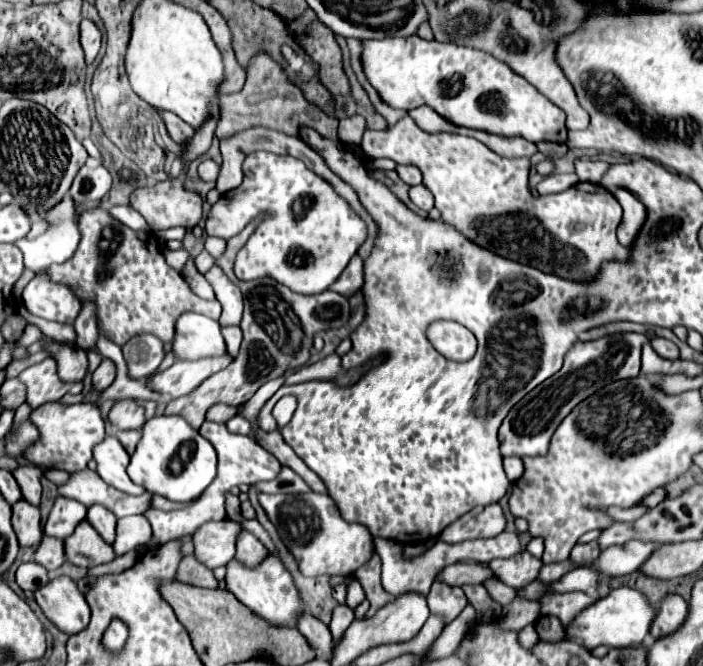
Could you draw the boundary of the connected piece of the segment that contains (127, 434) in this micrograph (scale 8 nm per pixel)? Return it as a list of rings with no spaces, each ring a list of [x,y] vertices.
[[[115,431],[115,435],[123,443],[123,447],[125,447],[125,451],[129,455],[135,451],[135,447],[137,447],[137,443],[141,439],[141,431]]]

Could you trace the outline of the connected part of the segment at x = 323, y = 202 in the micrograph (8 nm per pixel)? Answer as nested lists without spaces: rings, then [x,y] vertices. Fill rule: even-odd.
[[[257,151],[247,155],[243,173],[243,183],[221,195],[211,207],[205,223],[207,235],[227,241],[241,233],[261,211],[271,213],[239,251],[235,275],[243,281],[269,275],[301,295],[327,291],[367,239],[367,223],[329,181],[307,169],[305,163],[295,157]]]

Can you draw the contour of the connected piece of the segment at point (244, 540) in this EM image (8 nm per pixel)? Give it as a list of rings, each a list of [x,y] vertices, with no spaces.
[[[249,531],[243,533],[243,537],[239,537],[239,549],[237,549],[235,559],[237,559],[241,565],[245,565],[245,567],[249,567],[249,569],[255,569],[257,565],[261,565],[261,563],[267,559],[267,555],[269,555],[269,551],[267,551],[267,549],[263,547],[263,543],[261,543],[255,535],[251,535]]]

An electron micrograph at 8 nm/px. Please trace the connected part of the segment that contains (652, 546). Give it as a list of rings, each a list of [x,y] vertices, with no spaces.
[[[631,539],[623,545],[615,545],[611,549],[605,549],[599,559],[593,563],[599,573],[609,573],[609,575],[629,575],[637,571],[653,551],[663,547],[659,541],[641,541],[641,539]]]

